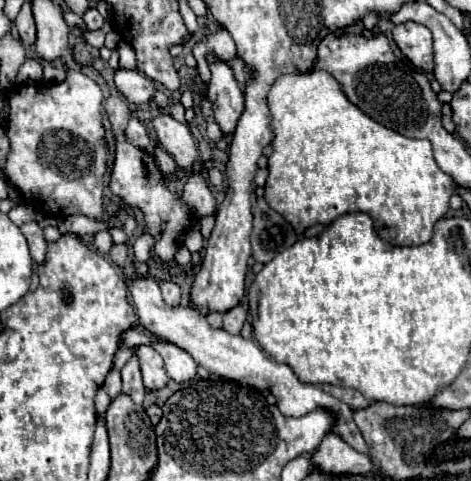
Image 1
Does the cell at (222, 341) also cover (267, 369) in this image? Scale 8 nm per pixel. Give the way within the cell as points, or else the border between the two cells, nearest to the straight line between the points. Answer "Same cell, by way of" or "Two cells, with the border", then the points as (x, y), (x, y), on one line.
Same cell, by way of (215, 342), (228, 354)

